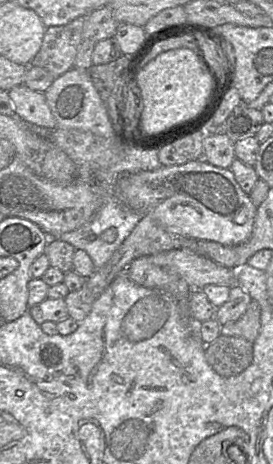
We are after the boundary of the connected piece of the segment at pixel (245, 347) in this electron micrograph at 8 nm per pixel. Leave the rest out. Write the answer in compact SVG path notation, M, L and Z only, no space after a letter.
M220 335L205 346L205 358L212 369L223 377L238 375L253 360L253 343L240 336Z

